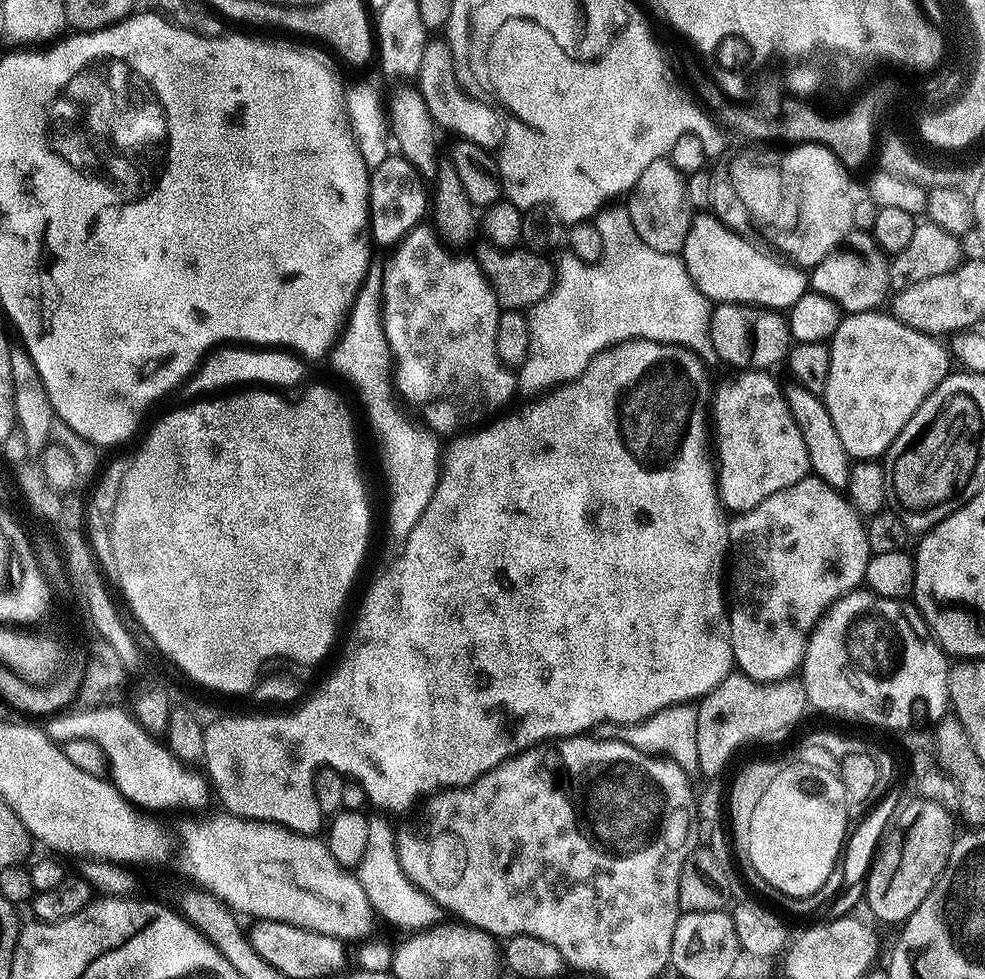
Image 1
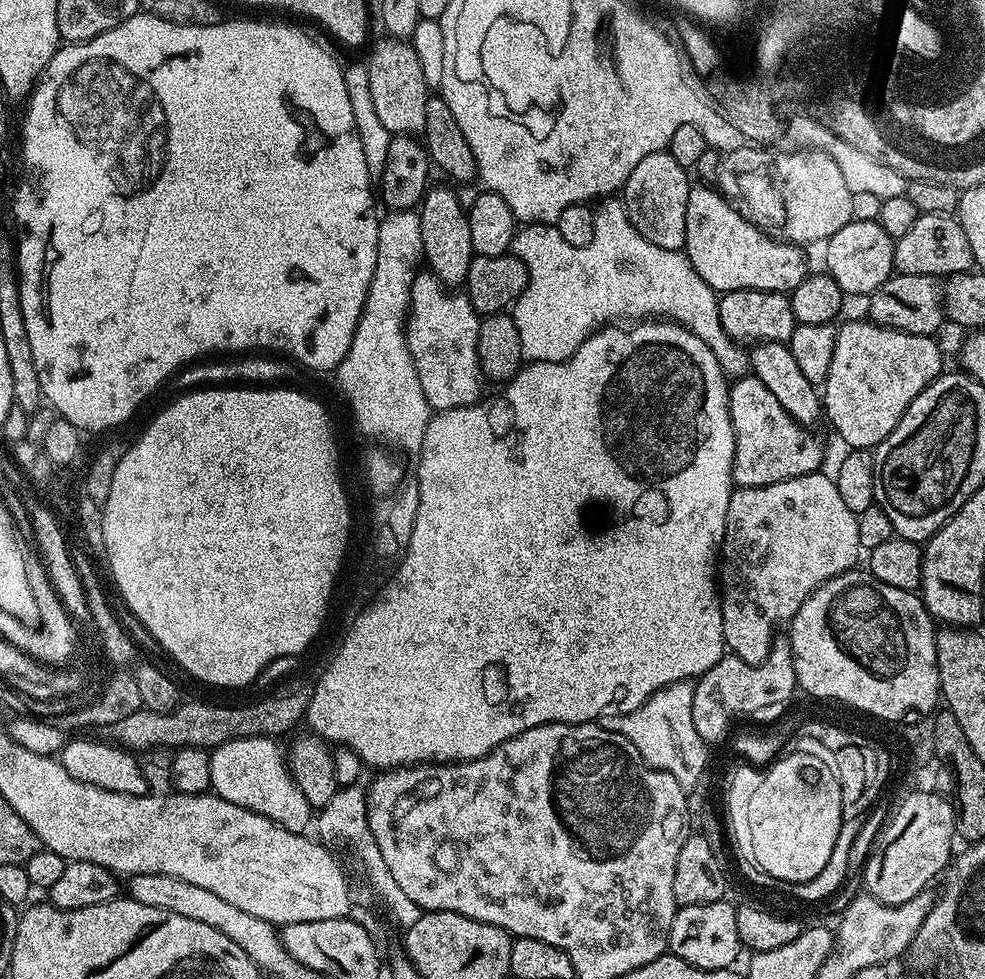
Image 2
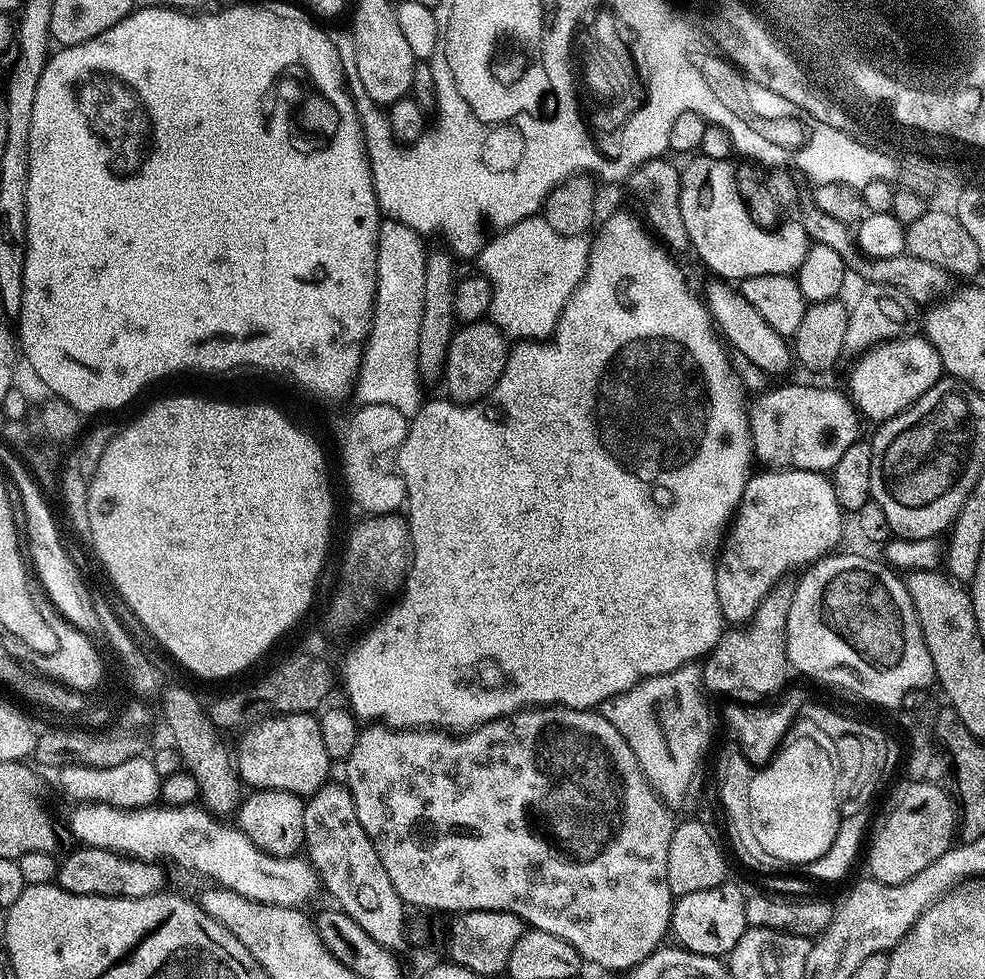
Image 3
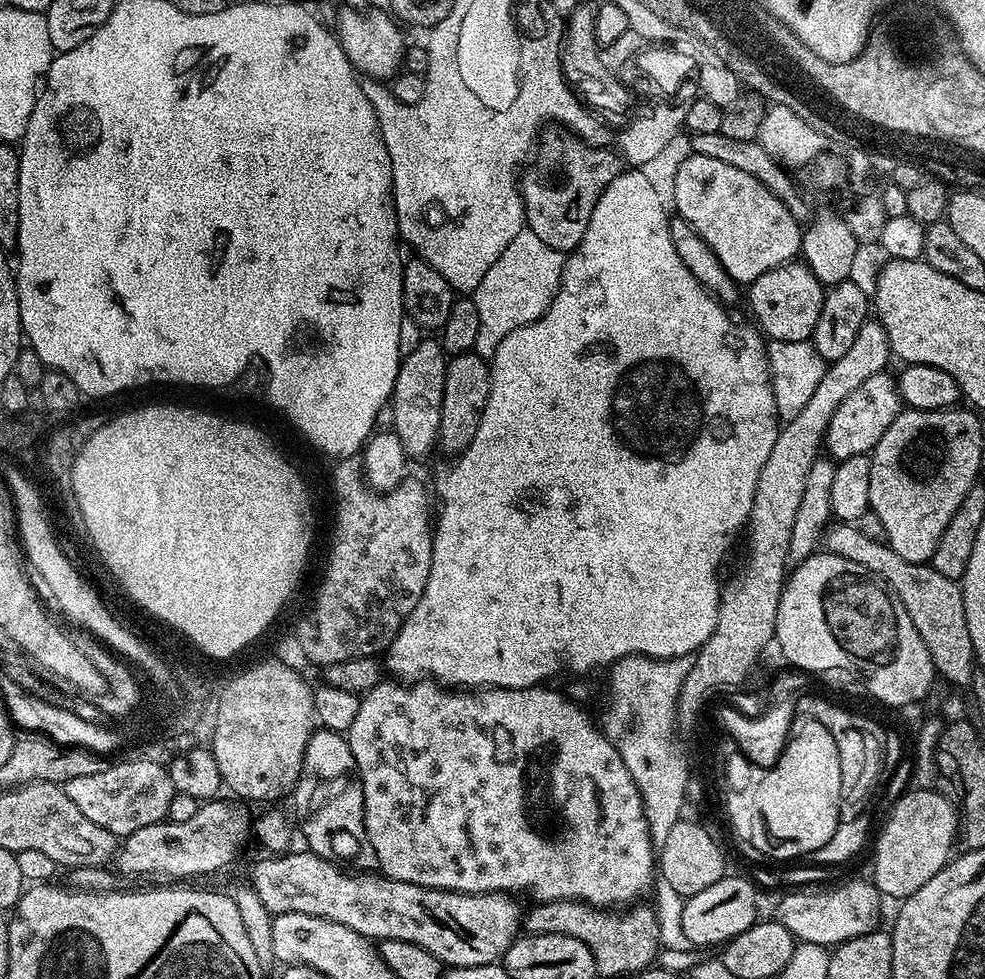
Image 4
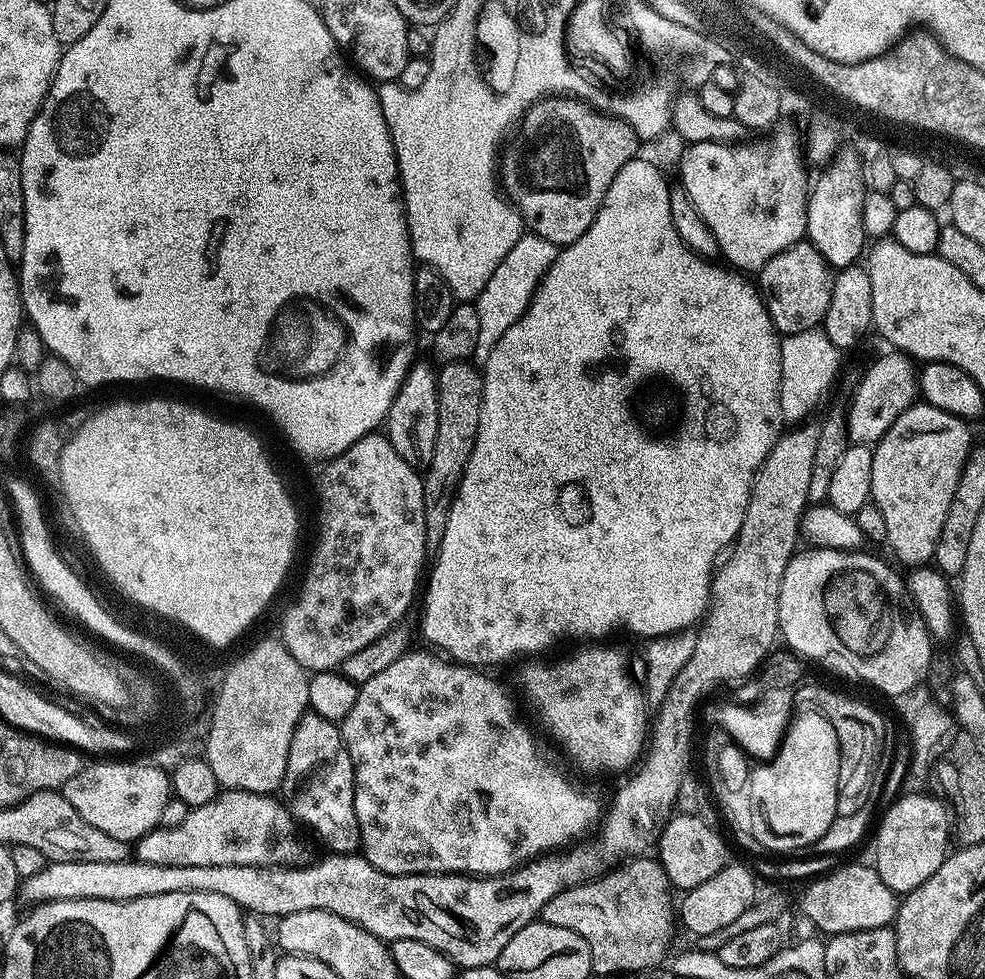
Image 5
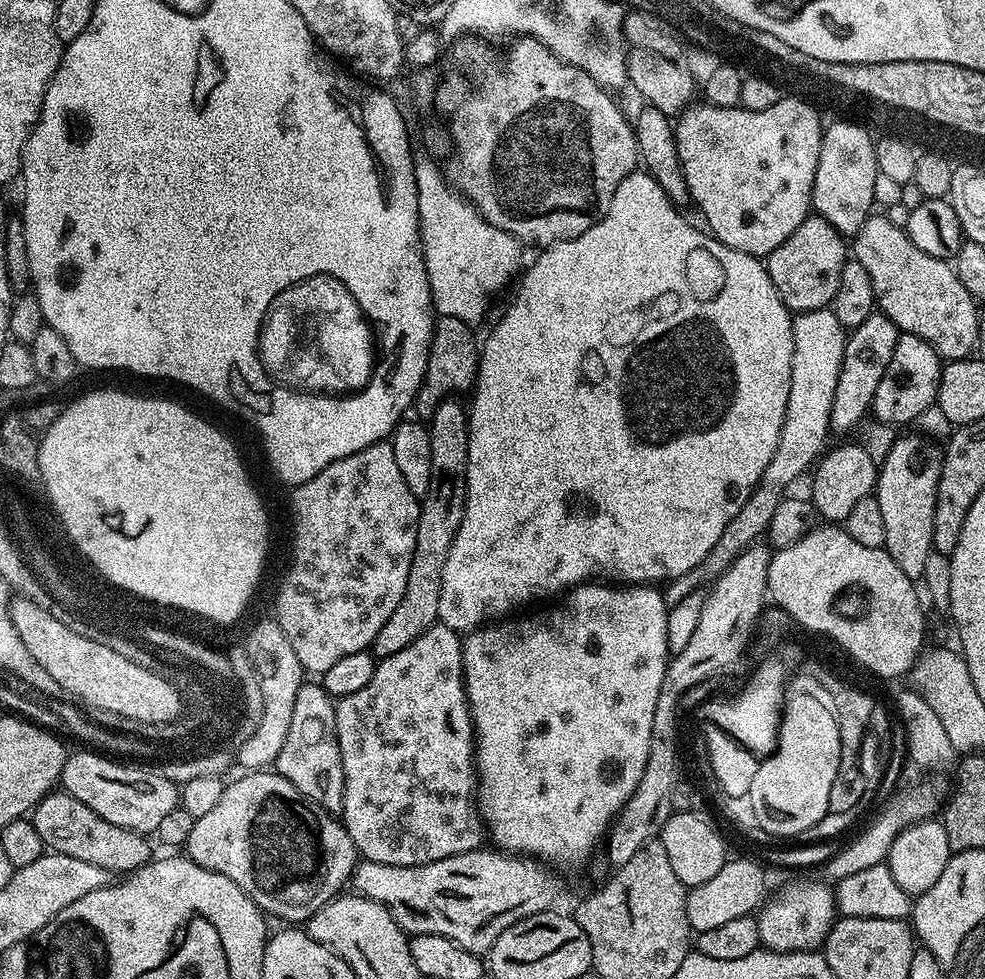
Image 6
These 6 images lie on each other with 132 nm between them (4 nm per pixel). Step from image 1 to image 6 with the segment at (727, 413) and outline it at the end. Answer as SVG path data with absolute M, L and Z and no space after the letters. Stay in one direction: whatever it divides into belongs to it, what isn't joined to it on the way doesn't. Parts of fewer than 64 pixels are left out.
M901 332L898 346L894 346L894 355L890 358L890 366L886 366L882 382L878 382L871 415L879 423L889 426L919 421L921 414L936 404L941 367L942 358L927 342L909 332Z

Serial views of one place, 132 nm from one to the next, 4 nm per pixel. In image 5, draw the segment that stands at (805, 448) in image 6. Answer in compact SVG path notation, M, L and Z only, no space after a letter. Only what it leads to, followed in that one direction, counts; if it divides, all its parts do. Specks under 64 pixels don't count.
M820 328L802 330L802 334L790 334L780 341L780 405L785 421L796 426L824 400L840 372L841 349L830 342Z

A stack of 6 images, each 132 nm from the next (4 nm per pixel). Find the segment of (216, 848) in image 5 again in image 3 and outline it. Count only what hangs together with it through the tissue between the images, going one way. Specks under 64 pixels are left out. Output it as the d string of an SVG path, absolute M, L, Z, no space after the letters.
M77 847L77 852L69 854L58 864L58 883L62 890L83 896L121 896L122 898L142 898L153 896L165 887L164 872L159 863L151 859L137 859L123 852L111 852L105 848Z

